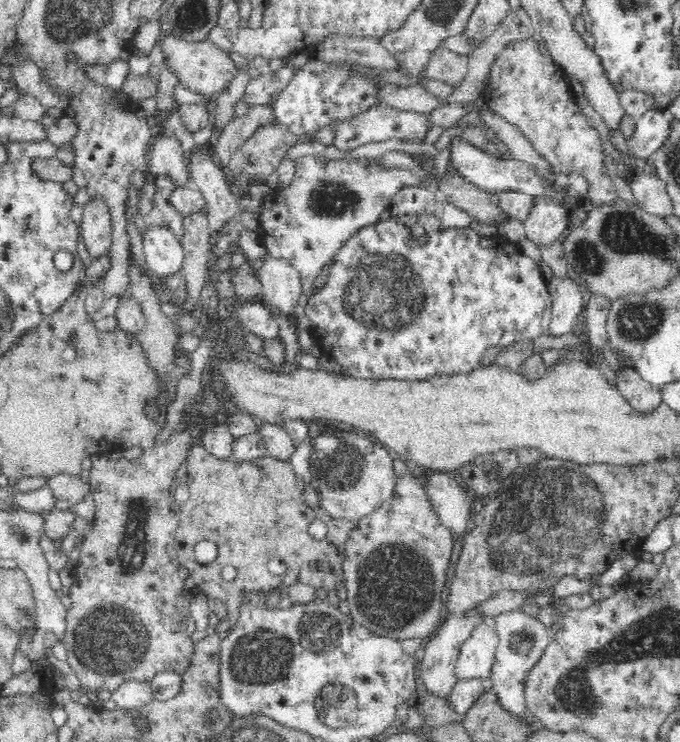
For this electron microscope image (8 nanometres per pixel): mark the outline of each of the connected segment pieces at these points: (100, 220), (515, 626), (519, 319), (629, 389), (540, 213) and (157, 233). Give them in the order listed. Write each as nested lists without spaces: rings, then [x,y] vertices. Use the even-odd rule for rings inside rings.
[[[94,196],[92,200],[83,205],[79,230],[91,261],[107,256],[112,241],[110,239],[112,226],[107,207],[100,196]]]
[[[524,609],[502,612],[492,621],[499,644],[495,654],[495,663],[487,682],[500,698],[502,705],[513,714],[523,715],[527,710],[525,700],[525,683],[530,670],[540,657],[544,654],[545,648],[550,640],[546,624],[540,622],[537,617],[526,613]]]
[[[421,213],[402,214],[395,217],[386,214],[356,232],[345,245],[330,258],[330,270],[326,270],[324,286],[318,290],[311,290],[304,314],[310,318],[310,335],[321,346],[323,354],[327,354],[333,366],[343,376],[363,381],[398,381],[422,382],[436,375],[466,375],[480,369],[482,356],[488,348],[508,347],[519,341],[534,340],[549,333],[551,319],[551,298],[548,282],[545,280],[540,266],[528,256],[525,256],[517,244],[511,243],[500,235],[486,238],[474,232],[472,228],[447,228],[441,223],[436,214],[424,214],[428,222],[420,222]]]
[[[624,354],[618,356],[618,370],[616,370],[617,389],[628,399],[630,405],[639,411],[651,411],[661,401],[661,389],[652,383],[646,382],[634,369],[634,363],[630,361],[630,357]]]
[[[535,197],[534,209],[523,222],[526,238],[538,248],[552,245],[565,235],[571,213],[554,199]]]
[[[150,225],[142,237],[146,266],[155,278],[166,279],[178,272],[182,273],[184,249],[170,229]]]

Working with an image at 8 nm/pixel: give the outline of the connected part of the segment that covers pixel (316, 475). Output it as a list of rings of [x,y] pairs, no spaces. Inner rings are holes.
[[[318,420],[306,421],[306,423],[309,427],[309,436],[307,440],[299,442],[297,452],[293,454],[292,465],[297,477],[302,479],[310,490],[314,490],[314,494],[318,495],[320,508],[333,519],[349,517],[356,520],[378,510],[386,500],[390,499],[397,482],[396,472],[394,472],[394,456],[380,442],[352,428],[346,427],[341,433]]]

